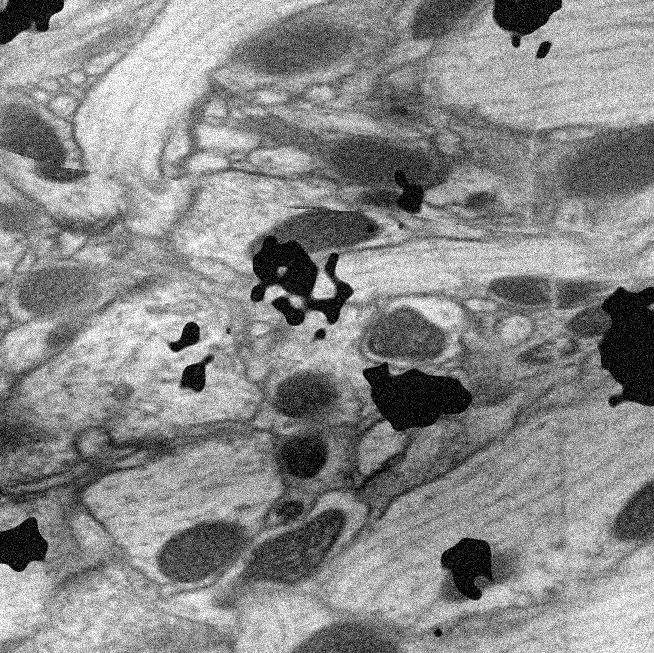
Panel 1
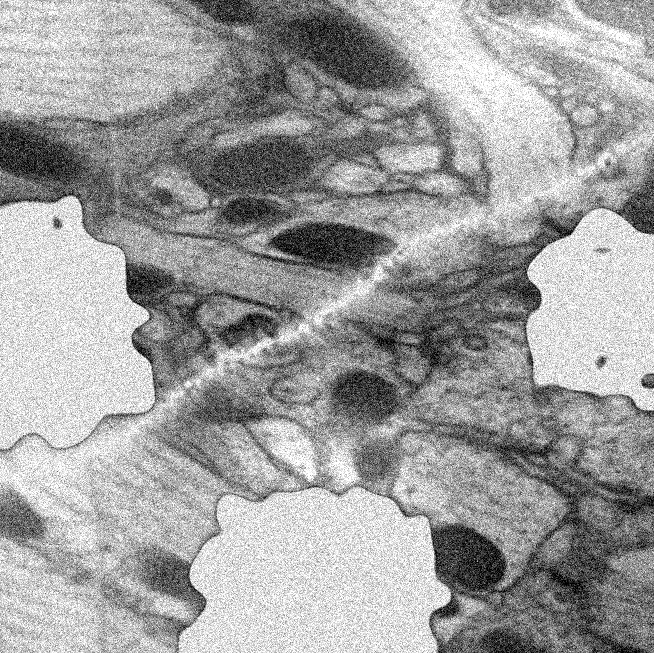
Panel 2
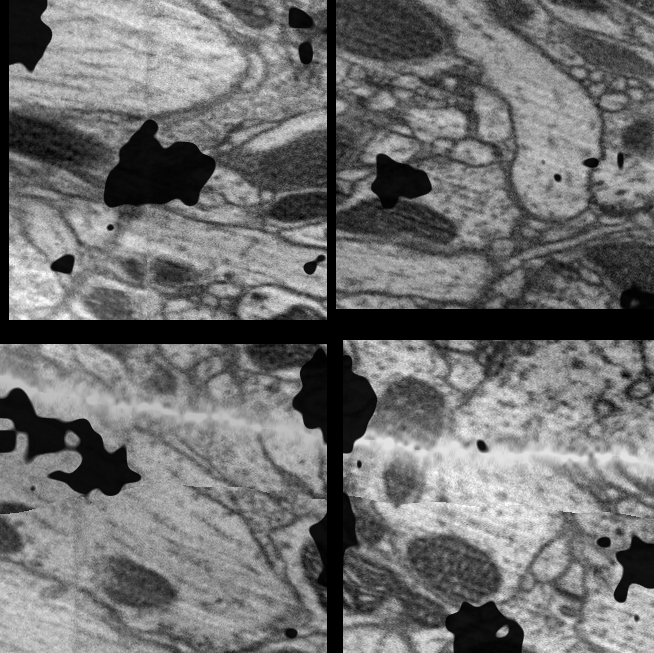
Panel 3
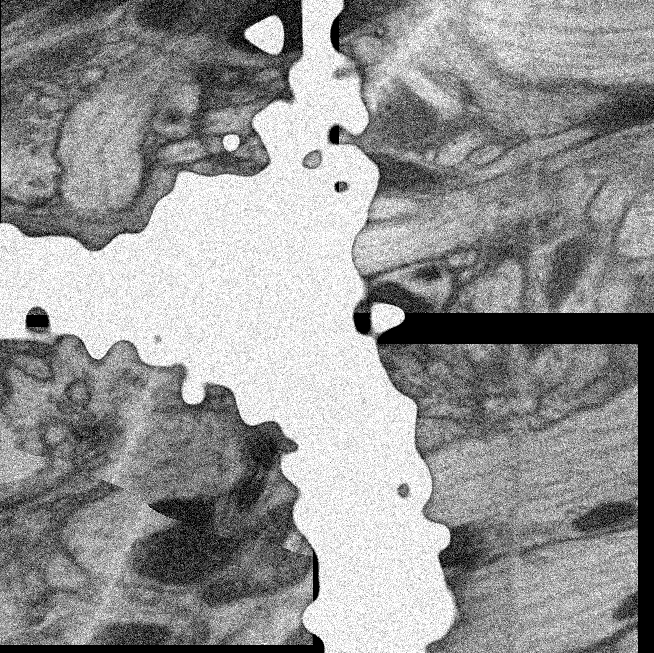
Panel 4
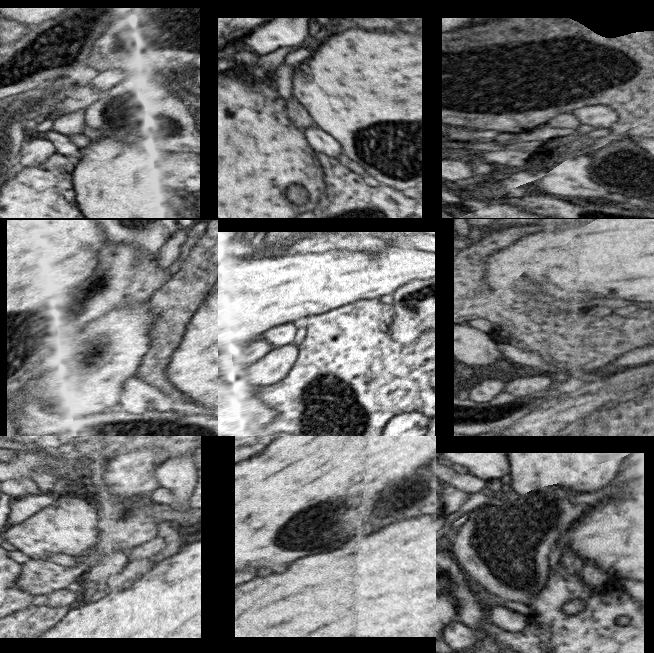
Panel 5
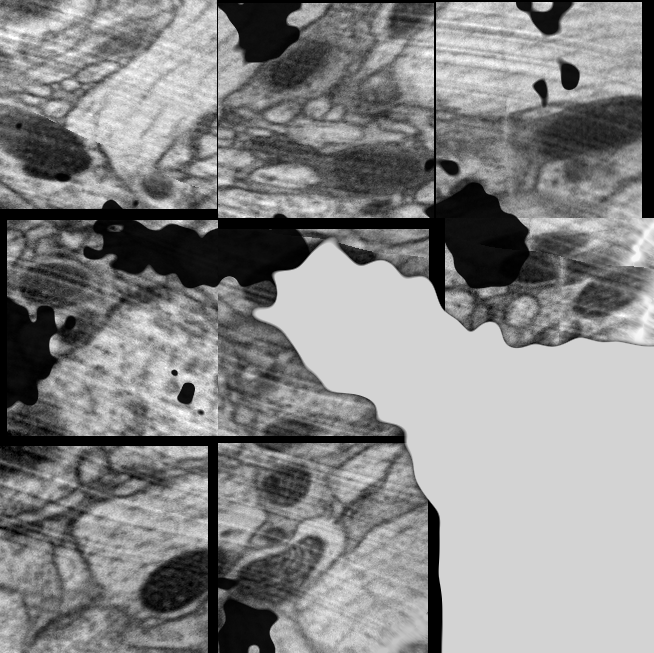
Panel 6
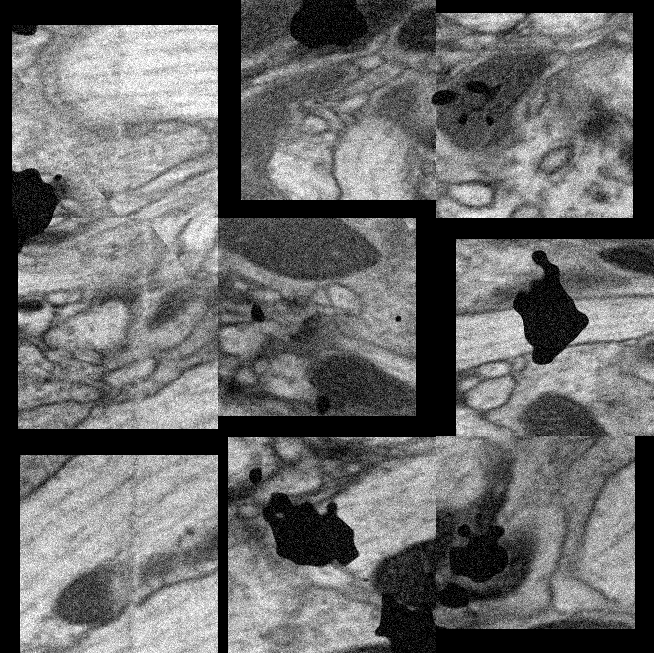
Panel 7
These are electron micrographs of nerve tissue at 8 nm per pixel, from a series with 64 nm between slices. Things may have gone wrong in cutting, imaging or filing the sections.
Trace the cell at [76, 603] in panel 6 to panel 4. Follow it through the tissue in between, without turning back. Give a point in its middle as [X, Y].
[60, 574]

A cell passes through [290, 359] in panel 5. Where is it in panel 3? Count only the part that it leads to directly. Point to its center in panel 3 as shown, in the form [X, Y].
[466, 374]

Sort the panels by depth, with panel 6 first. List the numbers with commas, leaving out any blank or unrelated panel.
6, 1, 2, 3, 4, 7, 5

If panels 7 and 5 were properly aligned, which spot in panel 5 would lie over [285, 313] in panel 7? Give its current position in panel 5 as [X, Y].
[511, 144]

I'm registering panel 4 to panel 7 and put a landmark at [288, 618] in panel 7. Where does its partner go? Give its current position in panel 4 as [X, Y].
[30, 624]

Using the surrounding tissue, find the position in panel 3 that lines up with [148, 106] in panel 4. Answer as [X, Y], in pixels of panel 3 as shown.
[520, 108]

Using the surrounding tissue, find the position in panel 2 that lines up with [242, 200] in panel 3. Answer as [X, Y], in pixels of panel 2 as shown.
[194, 207]

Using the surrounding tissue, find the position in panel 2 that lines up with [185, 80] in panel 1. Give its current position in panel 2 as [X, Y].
[453, 100]

